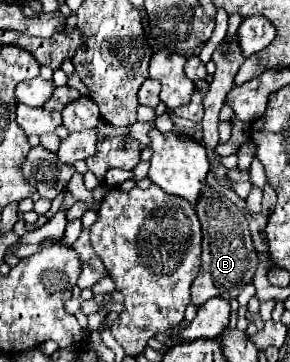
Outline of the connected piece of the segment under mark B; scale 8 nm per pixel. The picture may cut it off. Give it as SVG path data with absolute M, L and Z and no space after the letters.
M206 186L202 200L198 200L196 204L196 214L202 224L204 242L202 242L202 268L200 268L202 272L190 286L190 304L198 308L214 296L234 300L242 292L242 288L252 280L260 260L250 238L248 220L236 208L234 202L224 200L210 186Z

